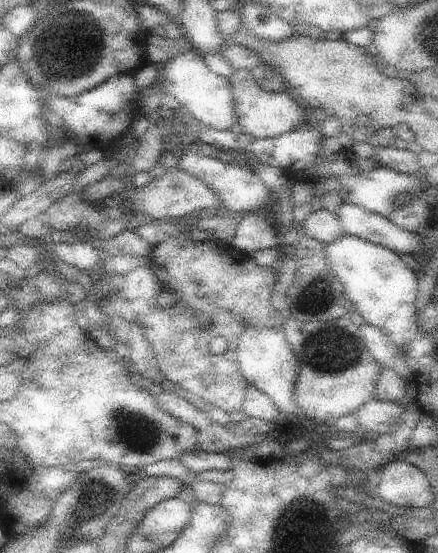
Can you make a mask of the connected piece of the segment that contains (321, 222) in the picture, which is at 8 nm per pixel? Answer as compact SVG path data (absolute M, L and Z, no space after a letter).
M321 208L316 212L311 212L305 222L303 222L303 233L311 236L313 240L319 240L323 244L331 244L337 238L343 238L347 232L343 230L341 220L336 214Z

